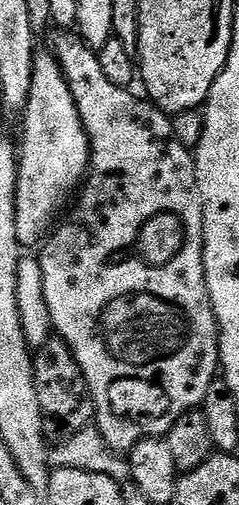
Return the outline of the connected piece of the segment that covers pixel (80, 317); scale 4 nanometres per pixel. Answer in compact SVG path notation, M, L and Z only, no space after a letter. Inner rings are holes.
M59 32L56 36L53 57L63 70L67 87L71 89L71 99L75 102L87 138L91 142L91 164L89 177L78 195L79 207L72 212L71 219L63 227L60 225L42 243L43 254L40 253L38 259L41 264L41 276L45 276L45 300L49 304L52 331L69 344L89 384L89 392L95 401L94 425L111 445L112 450L130 452L141 440L164 437L171 431L173 424L177 424L182 414L202 407L205 392L209 392L209 384L217 380L221 370L219 325L215 322L215 313L211 307L203 271L203 202L199 199L199 188L195 185L195 159L192 151L185 149L173 136L171 118L150 101L130 94L132 91L128 87L113 84L113 80L109 80L109 76L101 72L98 53L74 33L71 33L72 35L69 33L71 32Z

